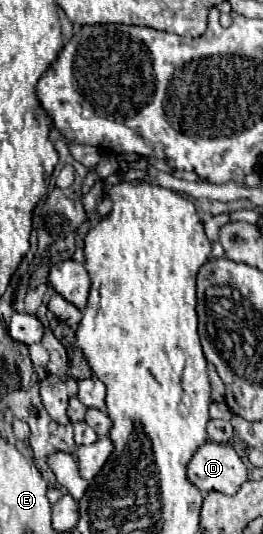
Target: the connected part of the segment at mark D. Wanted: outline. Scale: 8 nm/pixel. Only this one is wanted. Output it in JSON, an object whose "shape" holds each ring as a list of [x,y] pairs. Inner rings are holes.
{"shape":[[[203,444],[187,466],[187,478],[201,492],[217,490],[233,496],[247,480],[247,468],[229,444]]]}

